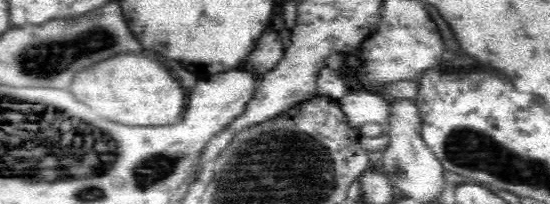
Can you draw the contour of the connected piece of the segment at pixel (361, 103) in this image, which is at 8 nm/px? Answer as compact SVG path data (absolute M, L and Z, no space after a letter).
M350 93L340 98L339 105L355 131L365 133L367 127L379 123L385 127L390 116L390 100L381 94Z

